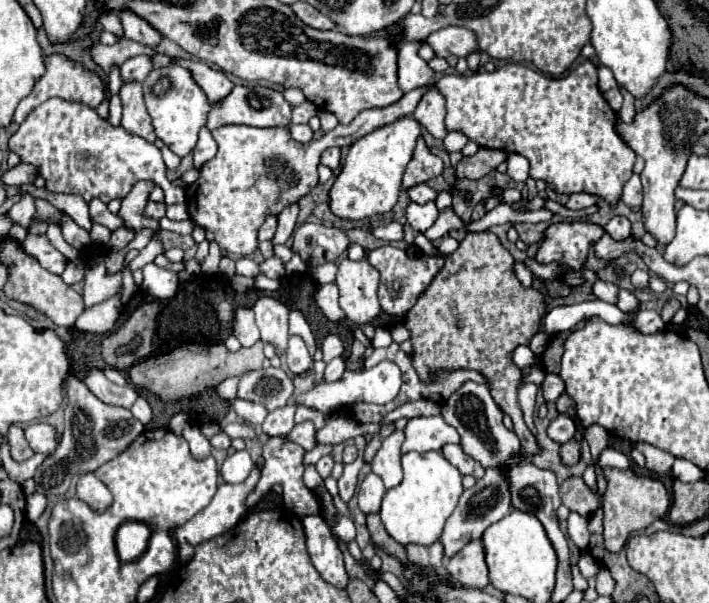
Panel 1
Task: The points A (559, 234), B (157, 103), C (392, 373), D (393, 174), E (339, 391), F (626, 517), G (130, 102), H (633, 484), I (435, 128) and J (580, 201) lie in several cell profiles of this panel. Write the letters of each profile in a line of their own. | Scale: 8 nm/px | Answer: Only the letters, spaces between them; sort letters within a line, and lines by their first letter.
A
B
C E
D
F H
G
I
J

